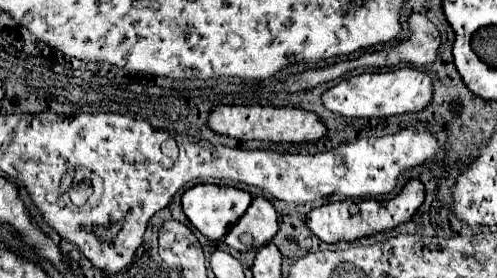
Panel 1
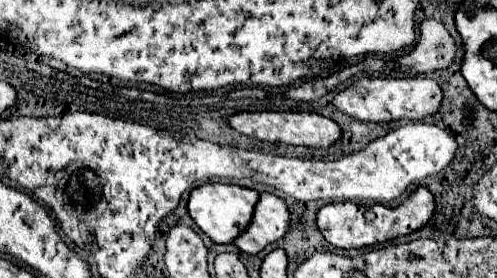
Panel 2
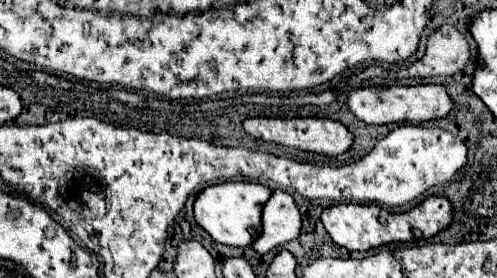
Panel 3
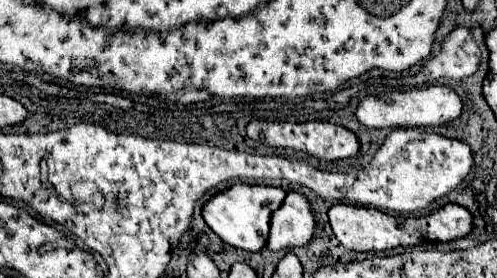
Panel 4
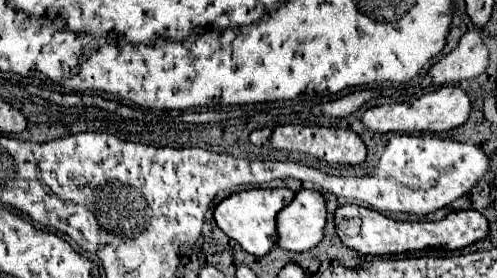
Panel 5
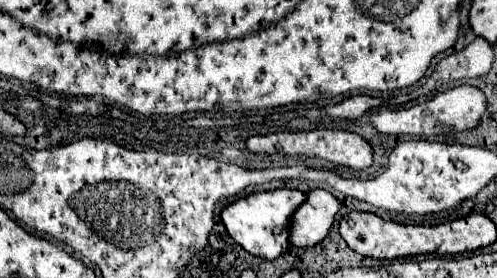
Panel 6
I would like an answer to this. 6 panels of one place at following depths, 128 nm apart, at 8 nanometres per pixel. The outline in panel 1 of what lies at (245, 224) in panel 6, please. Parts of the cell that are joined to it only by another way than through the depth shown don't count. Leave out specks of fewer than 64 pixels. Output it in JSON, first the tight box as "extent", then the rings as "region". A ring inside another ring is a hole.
{"extent":[182,184,252,240],"region":[[[196,184],[188,188],[182,194],[182,210],[208,240],[222,240],[224,234],[236,224],[236,220],[246,212],[250,206],[252,196],[244,190],[238,188],[228,188],[228,186],[216,186],[216,184]]]}

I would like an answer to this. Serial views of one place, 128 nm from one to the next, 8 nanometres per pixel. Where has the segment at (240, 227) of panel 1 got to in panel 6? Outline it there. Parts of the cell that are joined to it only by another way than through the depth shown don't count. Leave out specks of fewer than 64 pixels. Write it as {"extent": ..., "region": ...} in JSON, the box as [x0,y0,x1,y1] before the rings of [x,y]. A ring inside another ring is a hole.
{"extent":[290,190,340,248],"region":[[[312,190],[306,200],[296,208],[290,224],[290,244],[308,248],[322,242],[334,222],[340,202],[326,190]]]}

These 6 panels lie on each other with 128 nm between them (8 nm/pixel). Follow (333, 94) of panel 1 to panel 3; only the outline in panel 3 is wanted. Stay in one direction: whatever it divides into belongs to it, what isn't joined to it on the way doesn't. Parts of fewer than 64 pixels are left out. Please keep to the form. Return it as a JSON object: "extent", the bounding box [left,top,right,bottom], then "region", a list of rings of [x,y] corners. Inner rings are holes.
{"extent":[348,84,452,124],"region":[[[416,84],[416,86],[376,86],[356,88],[348,94],[350,112],[366,124],[396,124],[410,122],[418,124],[424,120],[444,118],[452,110],[452,100],[440,84]]]}

